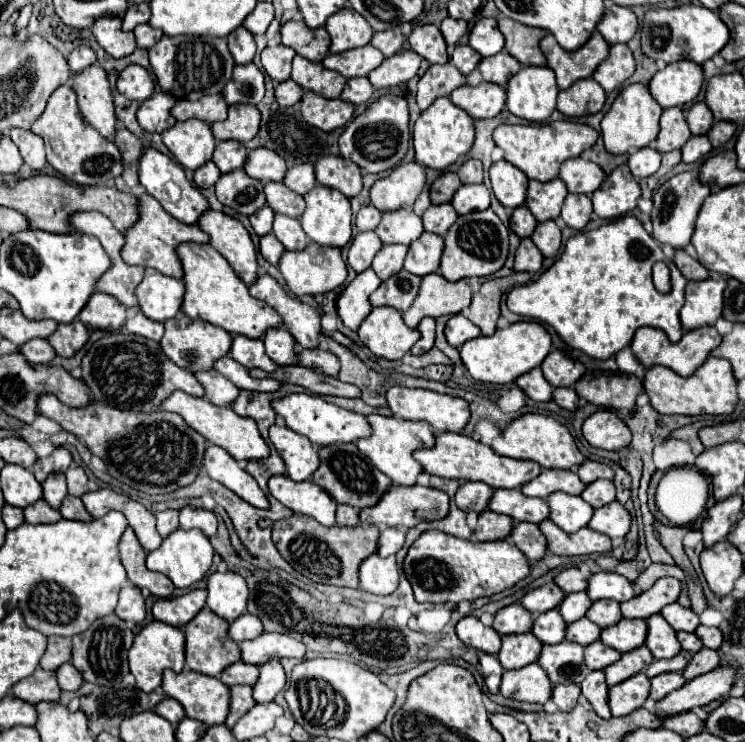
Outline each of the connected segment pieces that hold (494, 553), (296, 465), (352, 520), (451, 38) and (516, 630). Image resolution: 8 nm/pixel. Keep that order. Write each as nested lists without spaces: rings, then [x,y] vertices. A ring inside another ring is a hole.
[[[428,530],[410,546],[402,562],[402,570],[412,584],[416,602],[458,604],[462,600],[476,600],[512,588],[518,580],[528,576],[530,564],[524,554],[506,538],[472,542],[440,530]]]
[[[270,426],[270,442],[282,456],[288,476],[296,482],[308,480],[320,464],[316,446],[288,426]]]
[[[338,504],[338,508],[336,508],[336,522],[340,526],[356,526],[356,524],[360,524],[360,520],[358,520],[358,508]]]
[[[444,18],[440,24],[440,30],[446,38],[448,46],[456,46],[458,40],[468,32],[468,24],[464,20],[452,20],[452,18]]]
[[[510,604],[496,612],[492,628],[498,634],[522,634],[532,628],[532,622],[534,618],[526,608],[522,608],[520,604]]]

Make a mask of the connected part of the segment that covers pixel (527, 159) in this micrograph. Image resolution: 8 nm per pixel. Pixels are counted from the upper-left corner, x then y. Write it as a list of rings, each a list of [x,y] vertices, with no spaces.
[[[558,120],[546,124],[526,124],[526,126],[508,126],[502,124],[494,130],[494,142],[504,150],[504,160],[520,168],[528,178],[548,182],[558,176],[560,164],[570,158],[578,158],[586,148],[592,148],[598,138],[598,132],[586,124]]]

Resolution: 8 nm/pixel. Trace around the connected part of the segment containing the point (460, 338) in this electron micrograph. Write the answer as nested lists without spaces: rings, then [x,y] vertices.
[[[454,314],[448,322],[446,322],[446,340],[450,346],[460,348],[464,342],[478,338],[480,336],[480,328],[474,326],[468,318],[464,318],[462,314]]]

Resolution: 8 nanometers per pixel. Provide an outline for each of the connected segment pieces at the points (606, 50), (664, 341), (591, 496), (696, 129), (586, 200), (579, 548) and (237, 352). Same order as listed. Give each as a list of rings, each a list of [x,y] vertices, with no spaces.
[[[594,32],[592,38],[574,52],[568,52],[558,46],[552,34],[542,38],[540,48],[548,60],[548,68],[554,70],[558,86],[562,90],[568,90],[576,80],[590,78],[598,64],[610,54],[610,46],[608,42],[604,42],[600,32]]]
[[[704,326],[704,328],[696,328],[692,332],[686,332],[682,336],[682,340],[678,344],[672,344],[666,334],[658,328],[640,328],[636,330],[630,350],[634,352],[636,360],[644,366],[644,368],[652,368],[652,366],[668,366],[672,368],[676,374],[680,376],[690,376],[694,374],[694,370],[706,362],[706,358],[710,356],[710,352],[722,342],[722,336],[716,332],[714,326]]]
[[[596,480],[596,482],[590,482],[586,484],[586,488],[582,490],[580,494],[590,506],[594,508],[600,508],[608,502],[612,502],[616,498],[616,490],[614,490],[614,484],[610,480]]]
[[[696,102],[696,104],[690,108],[686,122],[688,122],[688,126],[690,126],[692,136],[708,134],[708,130],[710,130],[712,124],[714,124],[714,116],[712,116],[712,112],[708,110],[708,106],[706,106],[704,102]]]
[[[568,194],[562,206],[562,220],[566,222],[566,226],[582,230],[592,216],[594,208],[592,208],[592,200],[588,194]]]
[[[552,520],[540,522],[540,530],[546,536],[548,552],[558,556],[586,556],[594,552],[612,550],[612,540],[604,534],[596,534],[592,528],[584,526],[574,534],[560,530]]]
[[[242,334],[232,336],[230,358],[246,368],[262,368],[266,372],[274,372],[276,364],[266,356],[264,344],[258,338],[244,338]]]

